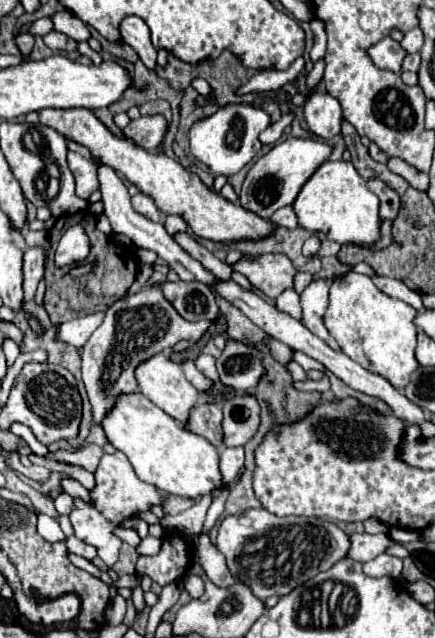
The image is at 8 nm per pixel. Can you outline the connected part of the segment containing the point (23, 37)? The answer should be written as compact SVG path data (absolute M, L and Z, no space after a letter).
M18 34L16 36L16 46L20 50L20 54L30 54L32 52L32 46L34 46L34 36L32 34Z

